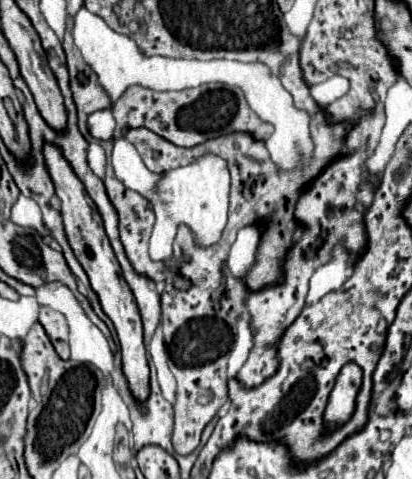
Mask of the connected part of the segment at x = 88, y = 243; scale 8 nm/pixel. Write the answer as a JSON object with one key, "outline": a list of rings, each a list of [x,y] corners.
{"outline":[[[47,144],[43,148],[43,152],[45,152],[47,168],[49,168],[49,174],[53,178],[57,196],[61,200],[61,214],[63,214],[63,224],[65,224],[67,240],[69,240],[69,244],[71,244],[77,260],[79,260],[79,264],[87,272],[91,288],[99,296],[103,312],[111,318],[111,322],[115,326],[115,332],[117,332],[117,338],[119,338],[119,344],[121,344],[121,354],[123,354],[123,374],[127,376],[131,394],[137,400],[145,400],[147,392],[149,392],[149,366],[147,366],[147,354],[145,354],[145,346],[143,346],[141,316],[139,316],[133,292],[127,286],[127,282],[123,280],[119,262],[117,262],[117,258],[113,254],[113,248],[111,248],[111,244],[107,240],[107,234],[103,230],[101,216],[99,216],[93,200],[85,192],[83,184],[71,172],[71,166],[67,164],[67,160],[61,156],[61,152],[55,146]]]}

